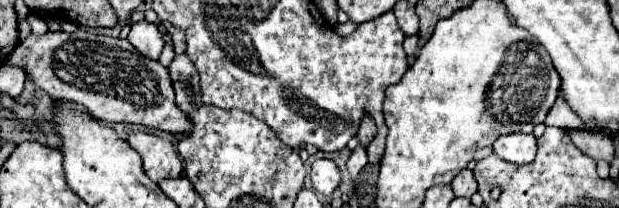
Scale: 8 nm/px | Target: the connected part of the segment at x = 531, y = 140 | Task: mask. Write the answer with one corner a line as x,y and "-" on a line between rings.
526,133
502,135
494,143
494,153
516,165
532,163
532,159
536,155
536,137
532,133
530,135
526,135

